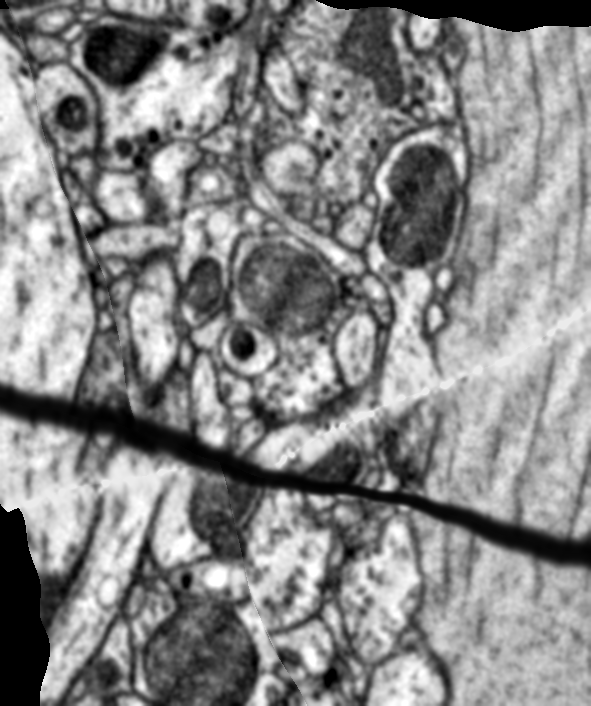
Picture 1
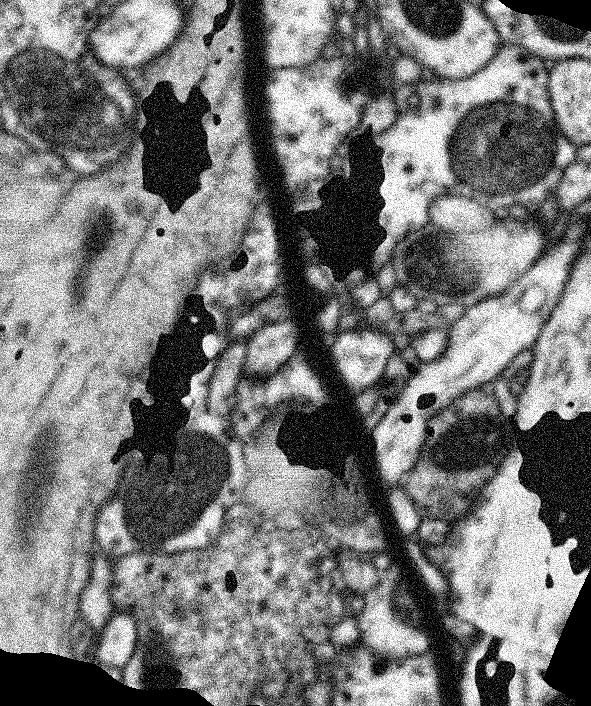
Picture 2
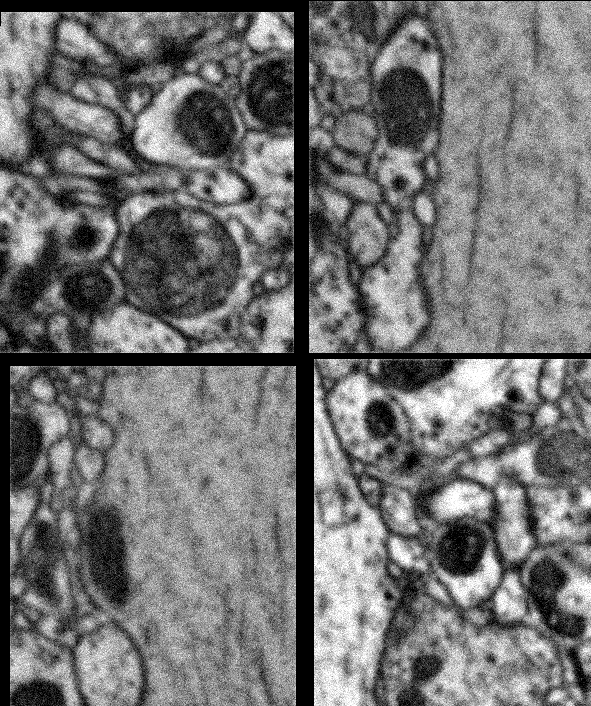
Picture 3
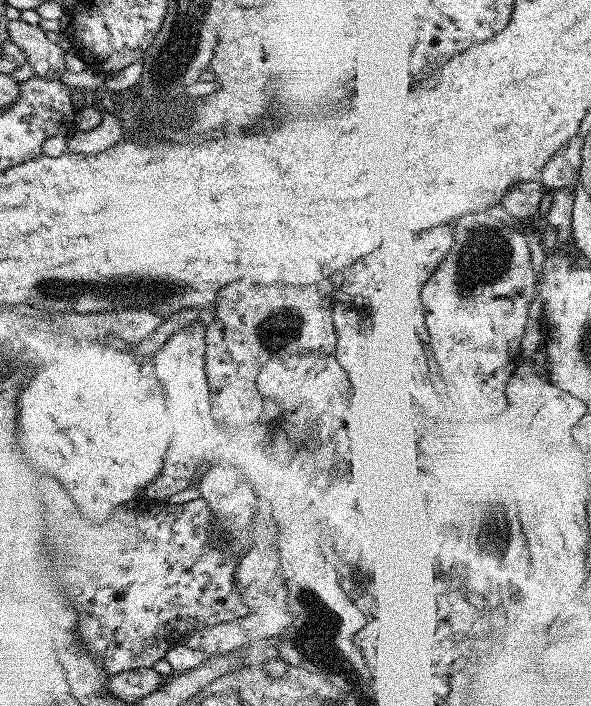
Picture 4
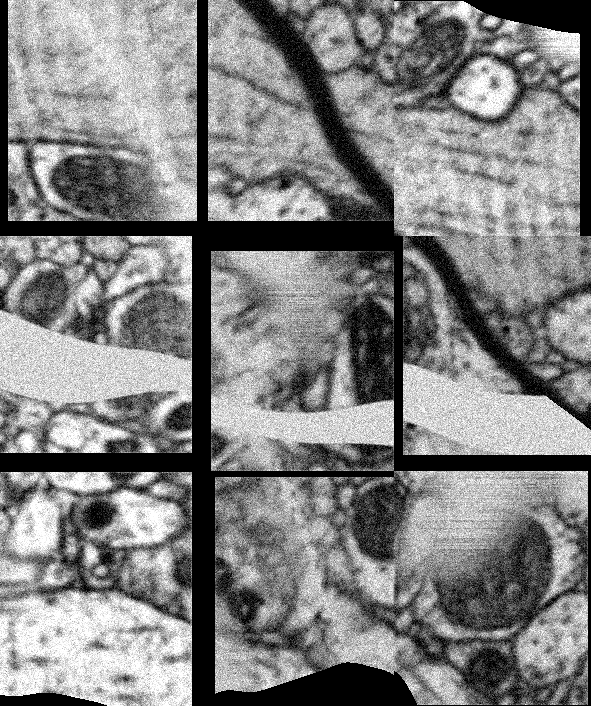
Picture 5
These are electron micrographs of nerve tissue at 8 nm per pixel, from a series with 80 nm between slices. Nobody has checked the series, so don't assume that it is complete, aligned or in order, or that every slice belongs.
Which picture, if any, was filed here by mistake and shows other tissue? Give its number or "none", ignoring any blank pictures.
4

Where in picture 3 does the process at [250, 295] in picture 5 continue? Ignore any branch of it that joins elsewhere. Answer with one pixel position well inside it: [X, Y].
[369, 237]

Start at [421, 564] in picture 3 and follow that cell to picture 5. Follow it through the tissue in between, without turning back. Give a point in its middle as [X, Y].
[57, 573]

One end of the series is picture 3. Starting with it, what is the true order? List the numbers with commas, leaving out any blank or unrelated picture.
3, 5, 1, 2

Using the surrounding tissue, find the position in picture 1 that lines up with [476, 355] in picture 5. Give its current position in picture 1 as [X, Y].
[314, 560]

